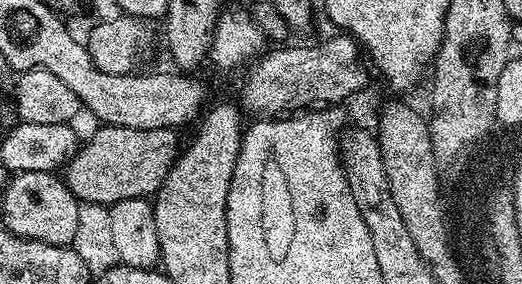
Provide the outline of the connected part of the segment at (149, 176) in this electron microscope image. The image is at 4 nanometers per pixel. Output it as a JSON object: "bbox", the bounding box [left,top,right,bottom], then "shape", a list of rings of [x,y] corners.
{"bbox":[63,126,179,208],"shape":[[[122,126],[96,127],[89,139],[82,141],[77,153],[69,159],[63,177],[69,191],[82,204],[98,202],[102,208],[119,200],[152,197],[166,179],[179,150],[174,129],[133,129]]]}

